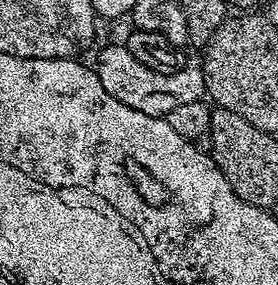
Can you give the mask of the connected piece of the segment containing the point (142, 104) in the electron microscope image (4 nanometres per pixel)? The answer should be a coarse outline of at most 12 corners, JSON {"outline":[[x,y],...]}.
{"outline":[[123,43],[93,60],[97,79],[133,111],[166,117],[202,101],[203,70],[161,75]]}

